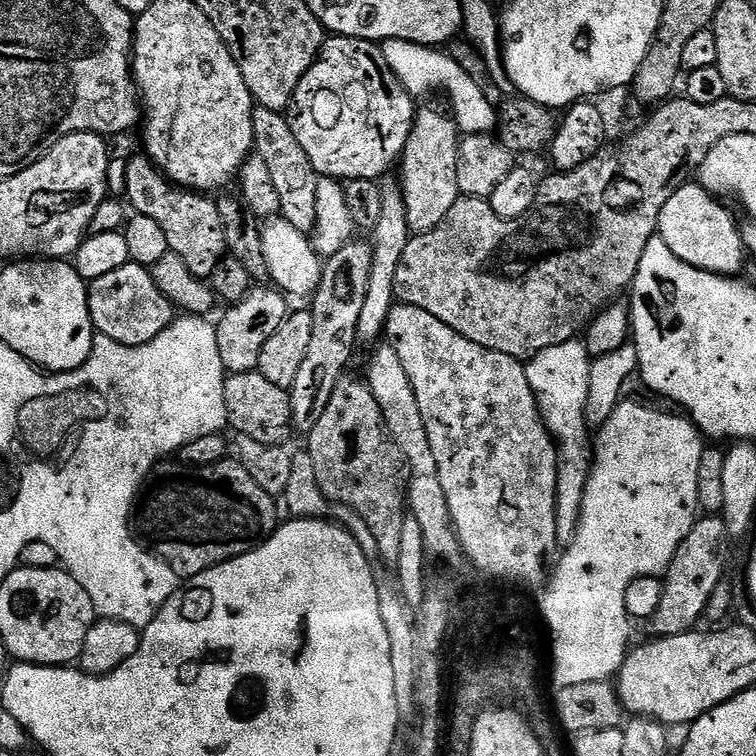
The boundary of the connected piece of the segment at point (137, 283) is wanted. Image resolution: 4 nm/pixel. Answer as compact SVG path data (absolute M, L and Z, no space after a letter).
M131 262L88 284L88 309L92 327L99 335L131 348L158 338L178 316L170 298L158 290L151 271L143 264Z

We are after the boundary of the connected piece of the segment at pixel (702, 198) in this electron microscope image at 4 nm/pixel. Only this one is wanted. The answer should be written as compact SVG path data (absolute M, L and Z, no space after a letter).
M698 182L683 184L678 190L674 190L674 194L670 194L670 202L662 206L658 234L662 242L666 242L666 246L670 246L672 253L682 262L732 278L746 264L746 253L738 220L720 204L723 203Z

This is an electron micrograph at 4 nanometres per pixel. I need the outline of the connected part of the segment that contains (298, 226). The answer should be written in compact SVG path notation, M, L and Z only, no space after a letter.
M256 106L252 109L252 125L255 155L260 156L262 162L266 162L266 167L270 169L270 178L278 190L279 215L286 222L290 222L294 230L311 233L316 223L318 177L314 166L310 166L310 158L306 158L306 150L302 150L298 138L294 138L289 117L284 112Z

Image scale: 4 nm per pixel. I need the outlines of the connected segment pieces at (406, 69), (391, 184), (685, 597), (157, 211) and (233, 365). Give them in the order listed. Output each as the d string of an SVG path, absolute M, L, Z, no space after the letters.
M405 40L383 41L384 67L394 73L398 82L413 98L420 98L427 92L444 91L452 99L451 115L456 127L461 133L469 135L488 134L497 127L498 108L488 101L486 93L480 89L480 84L455 60L447 56L447 51L434 48L423 48L421 44L406 42Z
M392 174L383 177L380 185L380 208L378 222L370 232L370 243L373 250L373 262L369 272L369 280L365 294L360 320L357 326L356 340L359 345L375 345L383 335L389 316L389 311L395 303L394 278L397 277L397 268L401 262L402 254L411 240L409 230L404 192L401 190L399 179Z
M708 514L705 516L708 516L705 518L705 520L704 520L704 517L697 519L696 525L694 525L694 527L690 530L690 534L686 534L686 538L682 538L682 546L678 546L678 550L676 551L676 553L674 554L674 558L670 562L670 566L668 567L668 571L667 571L666 575L663 577L662 590L661 590L661 601L658 602L656 613L654 613L650 619L650 625L652 625L653 630L656 631L653 633L655 633L655 635L657 637L677 636L678 634L682 634L683 632L693 631L693 629L695 629L697 627L697 625L699 625L696 623L699 622L700 616L701 616L701 620L702 620L702 617L705 615L705 613L707 613L708 602L709 602L710 598L712 597L714 590L716 588L721 587L722 580L720 580L720 578L724 574L724 572L723 572L723 570L724 570L724 568L723 568L723 566L724 566L724 540L727 541L729 539L729 534L726 531L726 529L724 529L723 519L721 519L721 517L719 515Z
M139 155L127 161L126 200L130 208L132 203L131 211L138 216L154 218L154 222L158 222L158 226L162 226L163 232L166 233L168 251L178 254L178 258L186 262L190 274L200 280L208 280L220 265L220 261L225 259L228 246L219 203L211 195L177 188L153 165L147 155Z
M254 286L242 298L231 306L225 307L220 320L215 321L218 338L218 354L222 354L222 366L225 373L254 372L259 369L262 358L262 346L270 342L274 330L286 322L290 315L289 297L275 286Z

